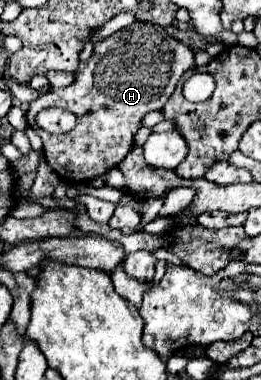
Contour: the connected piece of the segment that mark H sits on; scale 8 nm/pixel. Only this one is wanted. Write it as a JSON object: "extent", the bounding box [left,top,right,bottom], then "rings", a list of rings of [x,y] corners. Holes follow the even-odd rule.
{"extent":[26,23,194,183],"rings":[[[132,23],[130,27],[124,27],[120,31],[116,31],[114,35],[106,37],[104,41],[100,41],[98,45],[94,45],[94,53],[86,63],[78,65],[76,71],[76,79],[72,85],[62,87],[62,89],[50,89],[46,93],[42,93],[38,99],[34,99],[30,103],[30,109],[26,113],[28,125],[32,125],[36,129],[36,133],[42,137],[44,143],[44,157],[48,161],[48,165],[52,167],[52,171],[60,177],[62,183],[88,183],[94,177],[104,175],[108,169],[116,167],[126,153],[132,149],[134,145],[134,135],[136,131],[142,127],[142,119],[146,113],[162,109],[164,103],[168,101],[168,97],[174,93],[174,87],[180,79],[180,75],[188,69],[194,69],[194,53],[190,51],[188,45],[184,45],[182,41],[174,39],[172,35],[168,35],[162,27],[154,27],[154,25],[144,25],[144,23]],[[50,107],[60,107],[66,111],[72,111],[76,115],[76,127],[68,133],[60,133],[60,135],[52,135],[46,129],[38,127],[36,117],[40,111],[50,109]]]}

